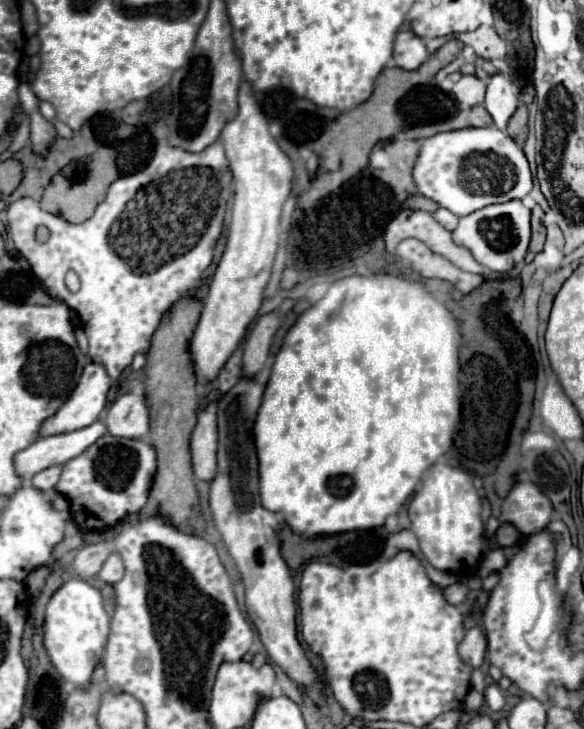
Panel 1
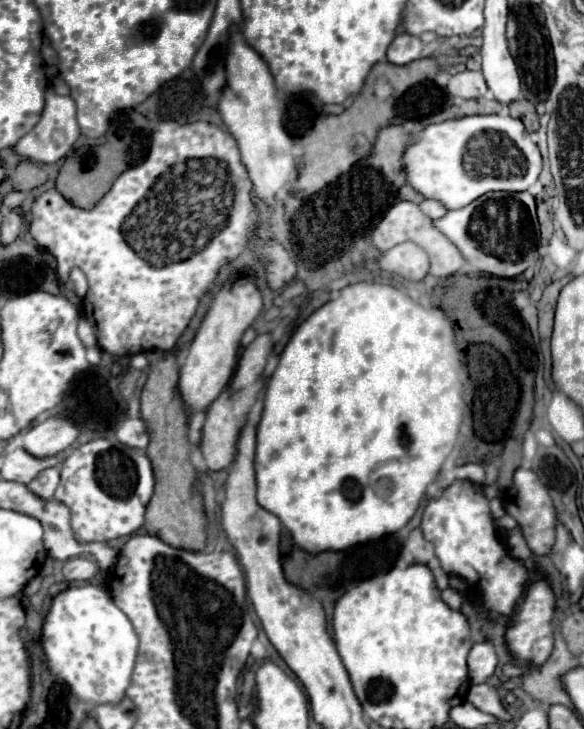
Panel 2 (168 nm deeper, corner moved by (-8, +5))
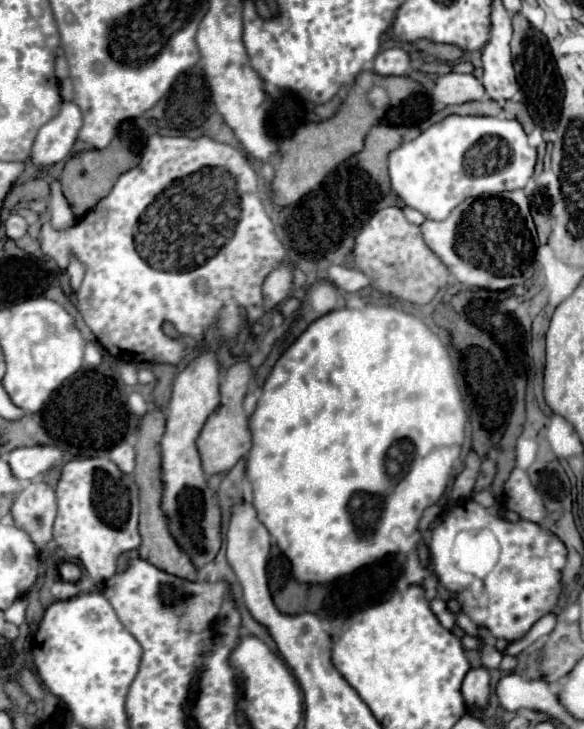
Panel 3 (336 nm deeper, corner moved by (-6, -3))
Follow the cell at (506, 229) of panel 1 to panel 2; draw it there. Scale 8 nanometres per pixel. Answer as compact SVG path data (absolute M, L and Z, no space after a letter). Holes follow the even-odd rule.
M488 192L460 210L450 210L434 226L446 234L462 252L466 262L478 272L514 278L538 260L540 228L536 202L530 192Z

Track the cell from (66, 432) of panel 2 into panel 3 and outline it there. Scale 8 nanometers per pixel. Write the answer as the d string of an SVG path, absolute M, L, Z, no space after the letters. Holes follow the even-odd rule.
M34 446L34 448L16 448L6 456L10 464L10 472L14 478L22 482L32 482L52 470L62 460L60 448L50 446Z

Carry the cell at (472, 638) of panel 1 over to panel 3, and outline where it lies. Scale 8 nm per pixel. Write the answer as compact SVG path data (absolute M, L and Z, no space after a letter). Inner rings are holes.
M486 668L470 670L462 682L462 696L468 708L486 708L490 698L490 676Z

